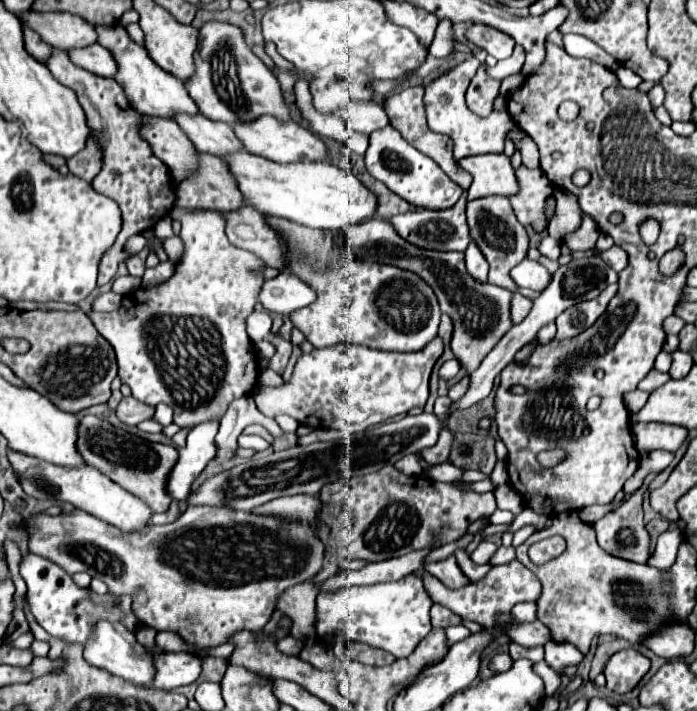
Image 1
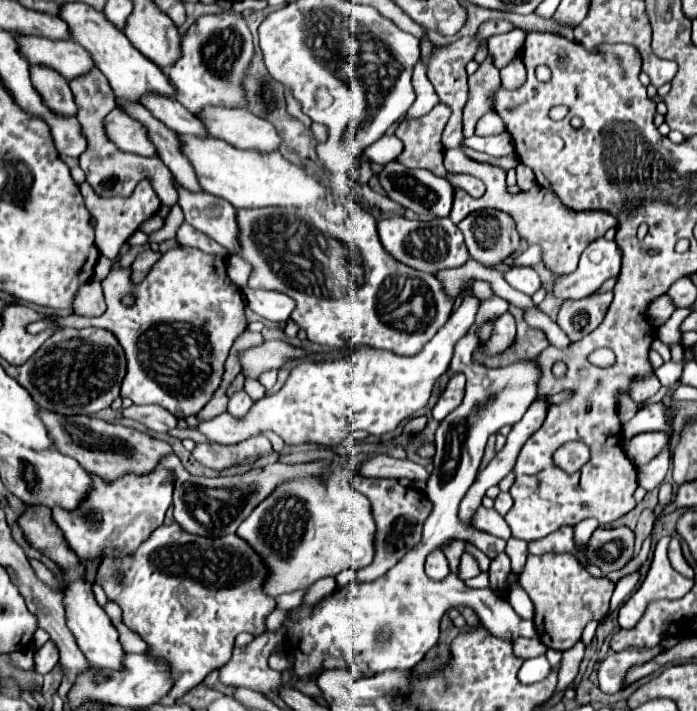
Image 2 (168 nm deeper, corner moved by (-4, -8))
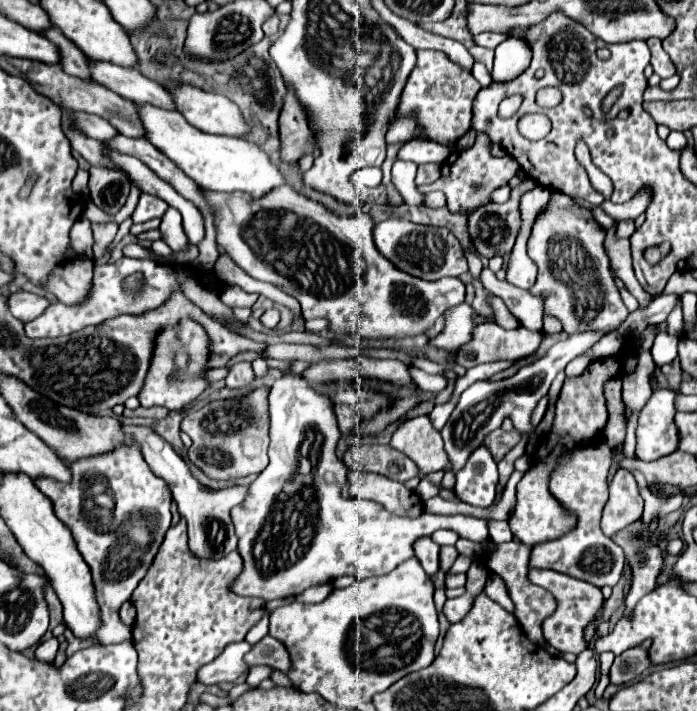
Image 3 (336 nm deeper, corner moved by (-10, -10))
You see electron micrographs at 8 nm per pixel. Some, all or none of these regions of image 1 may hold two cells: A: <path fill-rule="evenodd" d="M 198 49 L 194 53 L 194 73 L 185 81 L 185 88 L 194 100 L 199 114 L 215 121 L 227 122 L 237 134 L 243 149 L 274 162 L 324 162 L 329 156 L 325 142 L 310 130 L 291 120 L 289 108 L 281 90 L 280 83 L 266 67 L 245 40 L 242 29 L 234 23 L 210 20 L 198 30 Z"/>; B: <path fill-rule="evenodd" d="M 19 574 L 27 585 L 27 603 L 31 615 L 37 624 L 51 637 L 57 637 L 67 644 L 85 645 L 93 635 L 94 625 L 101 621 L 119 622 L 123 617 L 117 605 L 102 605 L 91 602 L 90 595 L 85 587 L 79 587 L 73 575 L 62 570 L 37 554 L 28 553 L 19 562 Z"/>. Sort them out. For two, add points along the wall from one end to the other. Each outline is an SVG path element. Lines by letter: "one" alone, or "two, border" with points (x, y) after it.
A: two, border (290, 119), (281, 120), (274, 115), (265, 113), (253, 120), (229, 124)
B: one

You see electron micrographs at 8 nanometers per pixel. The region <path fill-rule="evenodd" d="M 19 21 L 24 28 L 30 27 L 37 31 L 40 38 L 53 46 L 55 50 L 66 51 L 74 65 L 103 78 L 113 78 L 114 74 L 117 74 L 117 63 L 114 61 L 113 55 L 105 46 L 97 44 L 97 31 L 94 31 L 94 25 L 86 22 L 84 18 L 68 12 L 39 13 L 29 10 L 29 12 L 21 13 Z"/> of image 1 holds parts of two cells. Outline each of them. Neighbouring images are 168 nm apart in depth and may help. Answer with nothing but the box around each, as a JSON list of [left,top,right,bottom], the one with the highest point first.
[[19,10,97,51],[66,43,117,78]]

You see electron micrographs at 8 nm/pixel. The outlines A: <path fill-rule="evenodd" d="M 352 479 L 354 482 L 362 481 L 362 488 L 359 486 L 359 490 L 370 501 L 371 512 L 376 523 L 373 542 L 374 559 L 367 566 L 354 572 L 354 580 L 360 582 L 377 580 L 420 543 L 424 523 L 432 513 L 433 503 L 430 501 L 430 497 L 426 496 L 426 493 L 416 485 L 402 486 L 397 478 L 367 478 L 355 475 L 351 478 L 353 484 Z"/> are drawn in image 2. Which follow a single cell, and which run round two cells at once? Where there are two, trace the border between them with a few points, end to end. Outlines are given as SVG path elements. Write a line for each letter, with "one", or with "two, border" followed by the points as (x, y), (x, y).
A: one

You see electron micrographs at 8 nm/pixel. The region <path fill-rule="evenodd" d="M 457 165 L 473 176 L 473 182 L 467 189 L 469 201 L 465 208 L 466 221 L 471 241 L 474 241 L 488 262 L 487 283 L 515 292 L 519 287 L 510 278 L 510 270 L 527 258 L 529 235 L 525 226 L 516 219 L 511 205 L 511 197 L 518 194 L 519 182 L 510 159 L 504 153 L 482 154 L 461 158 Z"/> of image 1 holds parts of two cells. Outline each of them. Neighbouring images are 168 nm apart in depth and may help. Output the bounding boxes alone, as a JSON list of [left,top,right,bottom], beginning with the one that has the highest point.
[[457,153,519,201],[465,195,529,292]]

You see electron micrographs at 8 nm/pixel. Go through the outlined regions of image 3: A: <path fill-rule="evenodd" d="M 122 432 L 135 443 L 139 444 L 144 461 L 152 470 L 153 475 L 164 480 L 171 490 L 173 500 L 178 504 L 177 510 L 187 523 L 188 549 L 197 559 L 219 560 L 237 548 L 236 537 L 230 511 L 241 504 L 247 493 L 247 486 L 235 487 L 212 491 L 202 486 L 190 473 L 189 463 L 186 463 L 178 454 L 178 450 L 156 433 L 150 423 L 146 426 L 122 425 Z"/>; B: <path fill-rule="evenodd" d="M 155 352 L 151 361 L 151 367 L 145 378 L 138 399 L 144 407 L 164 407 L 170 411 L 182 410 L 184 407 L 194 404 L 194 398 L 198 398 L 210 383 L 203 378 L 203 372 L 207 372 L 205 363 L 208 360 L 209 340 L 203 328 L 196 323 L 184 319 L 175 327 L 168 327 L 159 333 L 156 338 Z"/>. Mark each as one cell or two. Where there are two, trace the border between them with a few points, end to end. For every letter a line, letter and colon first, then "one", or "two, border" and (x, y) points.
A: one
B: one

